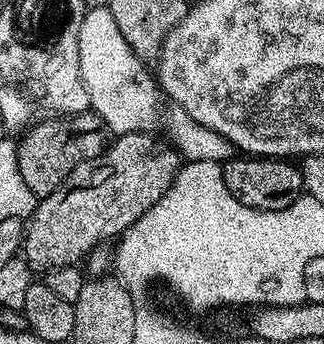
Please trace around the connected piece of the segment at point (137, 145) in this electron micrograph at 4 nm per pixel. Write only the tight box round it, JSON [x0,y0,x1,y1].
[24,132,180,272]

